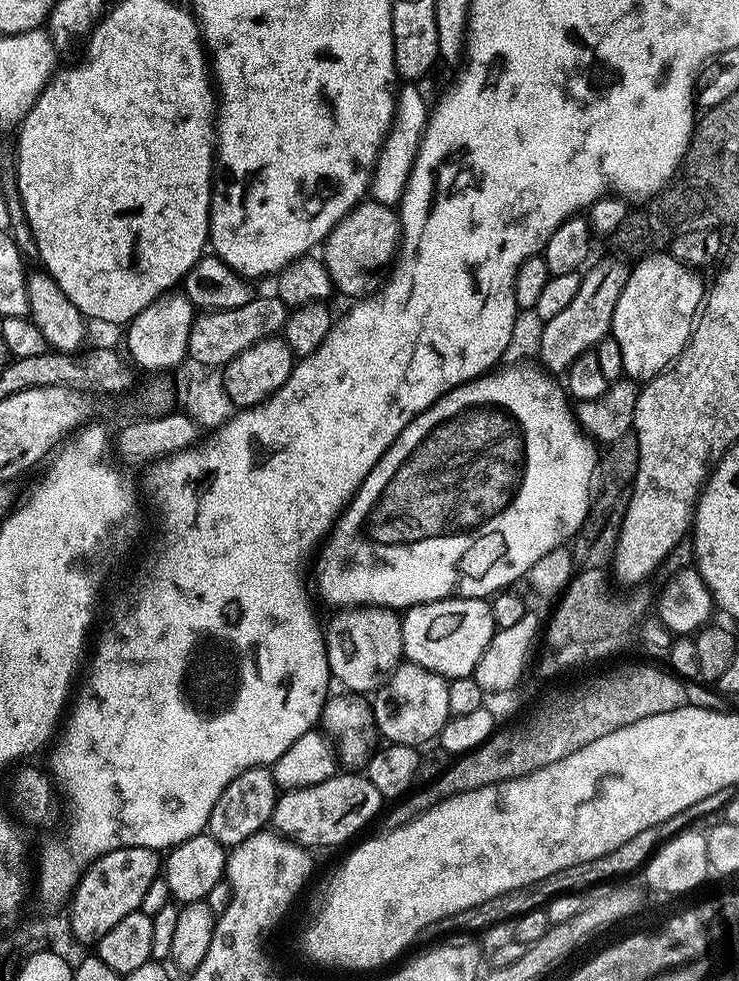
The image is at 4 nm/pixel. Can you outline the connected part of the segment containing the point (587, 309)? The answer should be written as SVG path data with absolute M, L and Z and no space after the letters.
M608 256L594 264L583 273L580 289L578 294L574 294L570 306L566 306L562 314L554 314L554 318L543 321L544 329L540 332L540 356L553 373L567 373L568 367L580 352L595 349L600 339L611 333L614 306L618 306L618 298L622 298L622 290L632 273L632 264L619 260L616 256Z

